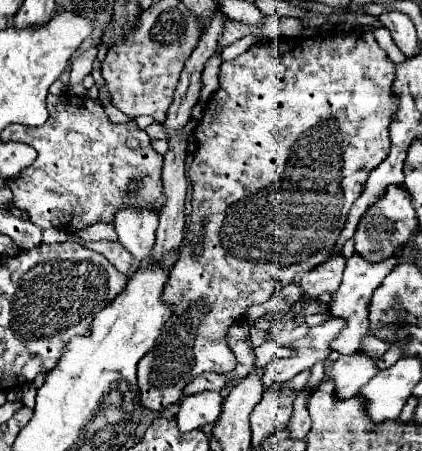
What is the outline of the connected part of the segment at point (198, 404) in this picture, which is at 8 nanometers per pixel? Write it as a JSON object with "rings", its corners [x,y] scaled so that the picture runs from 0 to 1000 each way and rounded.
{"rings":[[[474,869],[460,878],[436,878],[427,891],[427,914],[417,918],[422,949],[431,958],[464,953],[483,940],[502,940],[517,931],[526,909],[521,869]]]}

